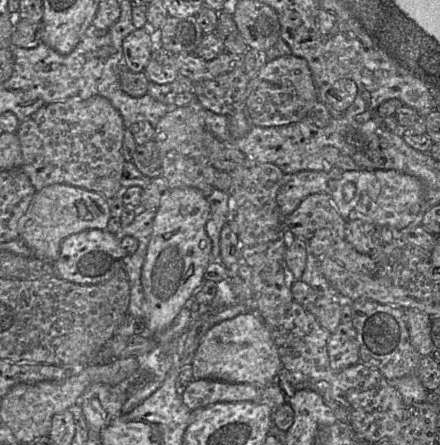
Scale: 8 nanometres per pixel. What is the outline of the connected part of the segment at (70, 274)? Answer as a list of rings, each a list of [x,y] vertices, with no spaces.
[[[91,229],[70,235],[62,241],[59,258],[53,262],[55,276],[80,285],[98,284],[110,279],[118,269],[124,267],[124,259],[128,256],[120,245],[121,238],[106,229]]]

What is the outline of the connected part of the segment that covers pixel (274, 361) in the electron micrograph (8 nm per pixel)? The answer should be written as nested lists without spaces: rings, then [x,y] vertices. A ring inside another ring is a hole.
[[[256,312],[242,313],[213,325],[202,338],[191,366],[194,380],[216,379],[254,386],[274,382],[282,368],[277,347]]]

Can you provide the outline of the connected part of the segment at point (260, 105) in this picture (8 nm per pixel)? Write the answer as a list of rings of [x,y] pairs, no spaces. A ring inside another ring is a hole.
[[[288,55],[267,61],[257,75],[250,79],[246,90],[245,112],[252,126],[284,126],[307,117],[317,101],[308,63],[300,57]]]

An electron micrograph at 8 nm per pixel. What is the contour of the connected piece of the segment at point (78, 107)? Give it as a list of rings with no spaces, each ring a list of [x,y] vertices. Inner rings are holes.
[[[96,95],[85,100],[68,98],[49,104],[19,125],[17,135],[23,156],[21,168],[36,191],[53,184],[67,184],[98,192],[107,200],[112,199],[122,187],[121,178],[126,162],[122,155],[124,130],[122,116],[103,96]]]

